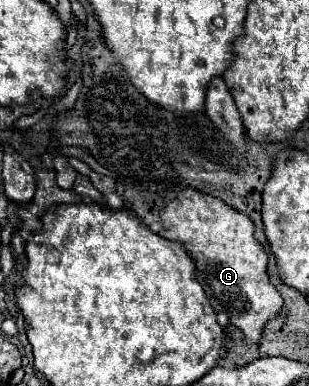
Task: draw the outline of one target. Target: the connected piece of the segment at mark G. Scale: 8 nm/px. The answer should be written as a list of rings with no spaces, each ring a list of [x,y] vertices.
[[[184,189],[176,201],[166,205],[160,217],[164,227],[158,235],[180,241],[186,247],[188,255],[196,261],[198,281],[214,311],[224,311],[228,315],[228,323],[240,329],[246,345],[260,343],[266,323],[282,309],[282,297],[268,281],[268,257],[264,247],[252,235],[252,221],[220,199],[196,189]]]

